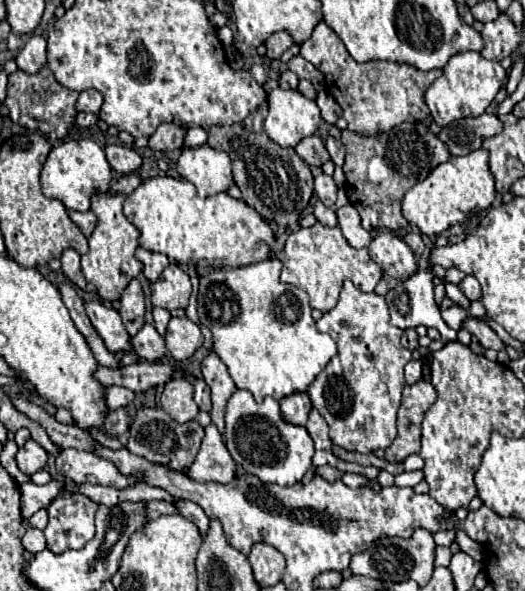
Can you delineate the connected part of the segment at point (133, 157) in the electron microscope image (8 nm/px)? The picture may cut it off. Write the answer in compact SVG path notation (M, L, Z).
M110 144L110 146L104 148L104 152L106 152L106 158L108 158L110 166L118 174L134 174L142 164L142 158L136 154L136 150L128 148L128 146Z

